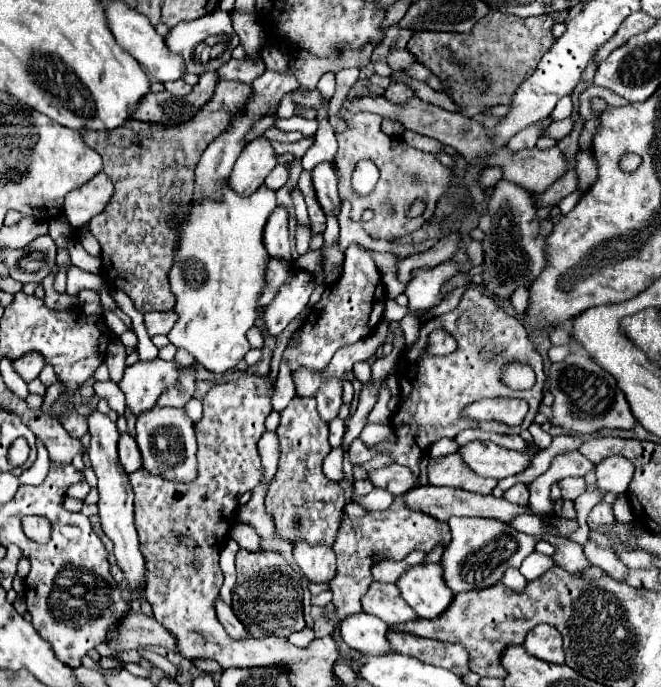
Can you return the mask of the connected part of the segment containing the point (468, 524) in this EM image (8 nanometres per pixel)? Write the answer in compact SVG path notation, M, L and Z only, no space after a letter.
M453 517L449 519L449 529L451 529L451 541L441 557L441 567L445 583L453 593L497 585L509 567L517 569L521 567L523 559L533 551L537 543L533 535L525 535L497 519Z

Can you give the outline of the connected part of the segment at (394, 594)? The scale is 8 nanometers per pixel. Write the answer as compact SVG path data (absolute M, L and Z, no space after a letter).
M373 581L369 591L361 599L363 611L383 619L387 625L405 623L415 619L415 611L401 599L399 589L393 583L377 583Z

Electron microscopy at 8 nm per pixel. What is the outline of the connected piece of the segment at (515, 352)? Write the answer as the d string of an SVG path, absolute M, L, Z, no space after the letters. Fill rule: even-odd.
M467 289L453 311L421 323L419 339L409 349L403 349L397 359L397 379L399 379L401 399L399 399L399 407L391 415L391 429L393 429L395 441L381 441L373 447L367 447L357 437L349 447L349 457L351 457L351 463L357 465L357 463L371 461L379 453L387 453L395 463L409 467L413 475L417 477L421 473L419 463L425 459L425 451L429 451L429 447L441 437L455 437L457 433L469 427L479 427L479 429L495 431L495 433L519 433L521 429L527 429L533 423L533 417L537 415L537 409L543 399L543 385L547 381L543 371L543 359L535 343L531 341L529 331L521 325L521 321L515 315L509 315L497 299L485 295L479 289ZM437 327L443 327L451 335L455 335L459 343L455 353L447 357L429 357L425 353L427 335ZM511 363L525 363L535 371L537 381L531 389L513 391L503 383L501 379L503 367ZM483 397L525 399L529 403L529 413L525 421L517 427L509 427L503 423L477 423L477 421L459 417L461 409L467 403L473 403Z

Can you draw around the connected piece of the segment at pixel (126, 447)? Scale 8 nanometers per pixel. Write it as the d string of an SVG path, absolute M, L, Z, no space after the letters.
M129 433L121 435L117 449L119 449L119 461L121 461L121 465L125 467L127 473L133 473L133 471L143 467L143 463L141 463L141 451L139 451L135 439Z

